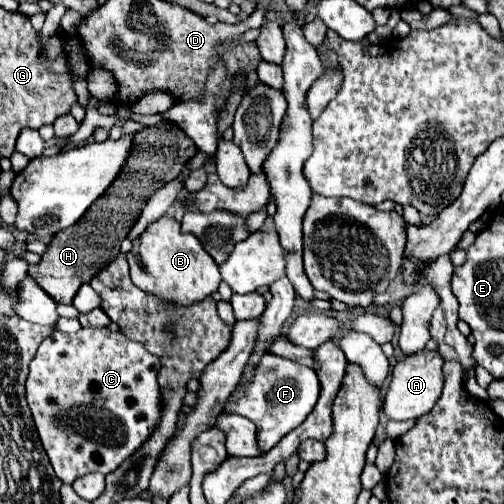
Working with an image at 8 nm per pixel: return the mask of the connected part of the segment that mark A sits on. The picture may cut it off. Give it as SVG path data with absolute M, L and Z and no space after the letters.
M421 350L405 356L395 368L385 394L385 414L391 420L415 420L427 414L443 390L443 356L437 350Z

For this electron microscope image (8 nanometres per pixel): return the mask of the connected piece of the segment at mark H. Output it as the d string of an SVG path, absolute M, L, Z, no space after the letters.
M161 124L139 130L135 134L131 156L113 186L85 212L85 216L75 226L61 230L53 236L47 246L47 252L41 256L41 262L29 266L27 274L57 304L71 304L81 284L89 282L109 262L113 262L113 258L119 256L121 240L127 238L147 200L167 182L175 180L181 168L195 156L195 152L197 146L193 144L193 140L177 126Z

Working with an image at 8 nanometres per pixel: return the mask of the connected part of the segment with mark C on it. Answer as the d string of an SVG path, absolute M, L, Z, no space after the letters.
M81 328L77 334L65 334L55 330L53 334L49 334L37 350L37 356L31 360L29 364L29 376L27 376L27 402L39 432L39 438L43 442L43 448L51 460L51 466L57 474L57 478L63 484L71 484L73 480L77 480L79 476L85 476L89 472L101 472L101 474L109 474L113 470L117 470L121 466L121 462L125 462L135 450L141 448L143 442L147 442L147 438L153 434L153 430L159 426L161 422L161 392L157 386L157 370L161 368L161 360L153 354L149 354L149 350L145 350L145 346L125 338L121 332L111 332L109 328Z

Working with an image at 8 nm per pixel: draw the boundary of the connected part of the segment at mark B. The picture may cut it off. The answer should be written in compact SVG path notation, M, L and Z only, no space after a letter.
M159 218L153 222L135 242L131 252L127 252L127 262L131 268L131 280L137 288L147 294L155 294L173 306L191 306L199 300L205 300L221 282L219 266L203 250L201 242L193 234L181 234L181 228L171 218Z

